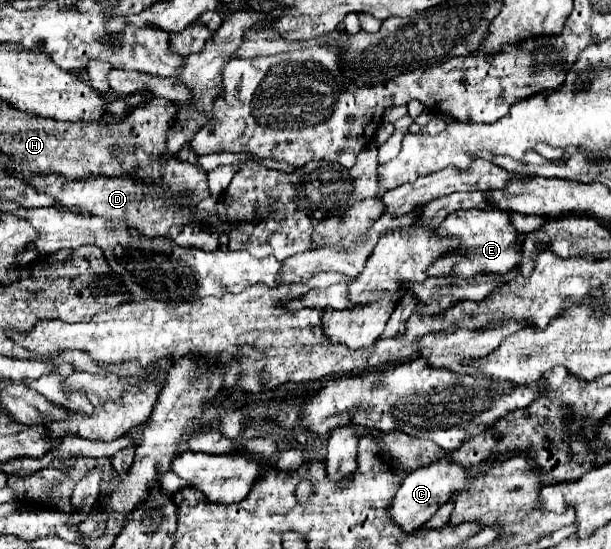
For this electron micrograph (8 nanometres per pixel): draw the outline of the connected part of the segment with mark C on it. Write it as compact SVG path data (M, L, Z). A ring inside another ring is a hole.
M437 461L427 467L421 467L405 477L405 481L401 483L397 495L393 497L387 509L387 515L405 533L415 533L425 521L429 521L435 515L435 511L449 499L451 493L467 487L467 477L469 473L459 465L453 465L451 461Z

